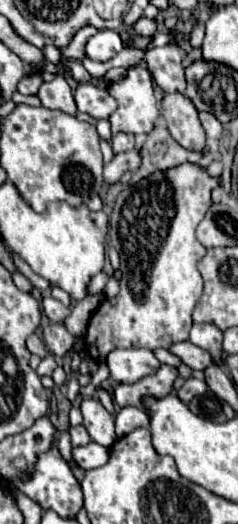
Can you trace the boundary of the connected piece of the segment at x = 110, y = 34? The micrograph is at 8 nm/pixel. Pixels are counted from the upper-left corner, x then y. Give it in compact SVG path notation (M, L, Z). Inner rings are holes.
M102 29L98 31L94 37L88 39L86 43L86 57L90 57L92 61L110 61L120 49L122 49L122 39L116 31L110 29Z

